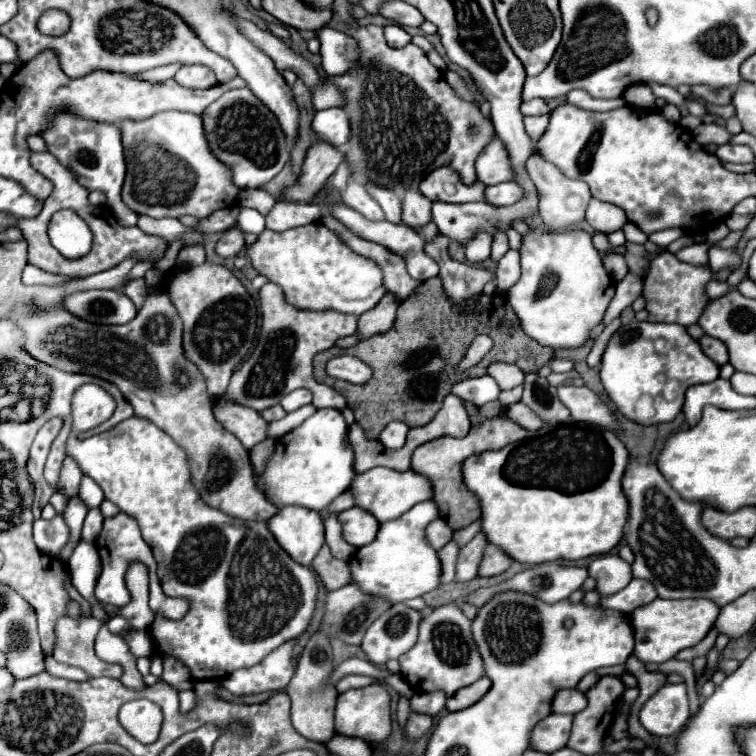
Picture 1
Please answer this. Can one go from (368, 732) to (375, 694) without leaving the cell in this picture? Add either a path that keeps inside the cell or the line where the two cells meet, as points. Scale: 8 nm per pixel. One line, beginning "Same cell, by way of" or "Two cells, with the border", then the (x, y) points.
Same cell, by way of (367, 713)

